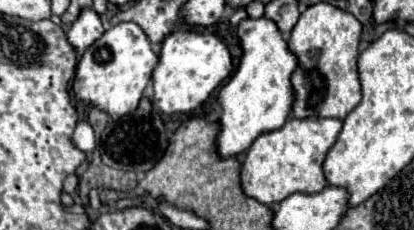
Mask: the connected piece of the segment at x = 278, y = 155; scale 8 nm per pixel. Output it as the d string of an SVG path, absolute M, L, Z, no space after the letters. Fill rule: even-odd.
M312 116L304 120L290 118L282 128L260 134L242 158L240 182L244 194L266 206L272 206L296 192L304 192L304 194L322 192L322 188L328 186L322 174L322 162L326 152L336 142L340 128L342 128L342 120Z

